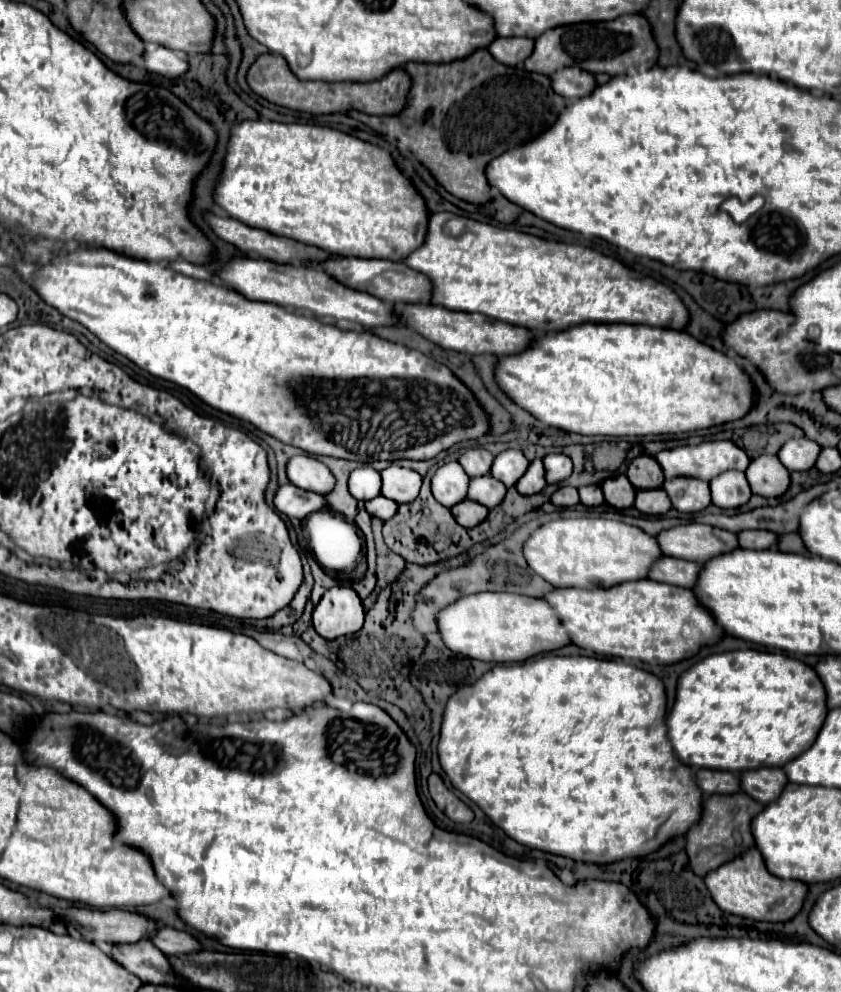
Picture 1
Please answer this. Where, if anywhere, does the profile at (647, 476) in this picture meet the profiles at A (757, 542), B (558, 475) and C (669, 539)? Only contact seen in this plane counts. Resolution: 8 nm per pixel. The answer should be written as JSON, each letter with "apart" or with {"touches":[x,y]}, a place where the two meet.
{"A":"apart","B":"apart","C":"apart"}

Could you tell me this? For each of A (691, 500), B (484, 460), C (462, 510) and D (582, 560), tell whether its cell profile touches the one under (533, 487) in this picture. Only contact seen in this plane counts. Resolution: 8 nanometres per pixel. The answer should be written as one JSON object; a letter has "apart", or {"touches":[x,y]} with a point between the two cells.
{"A":"apart","B":"apart","C":"apart","D":"apart"}

